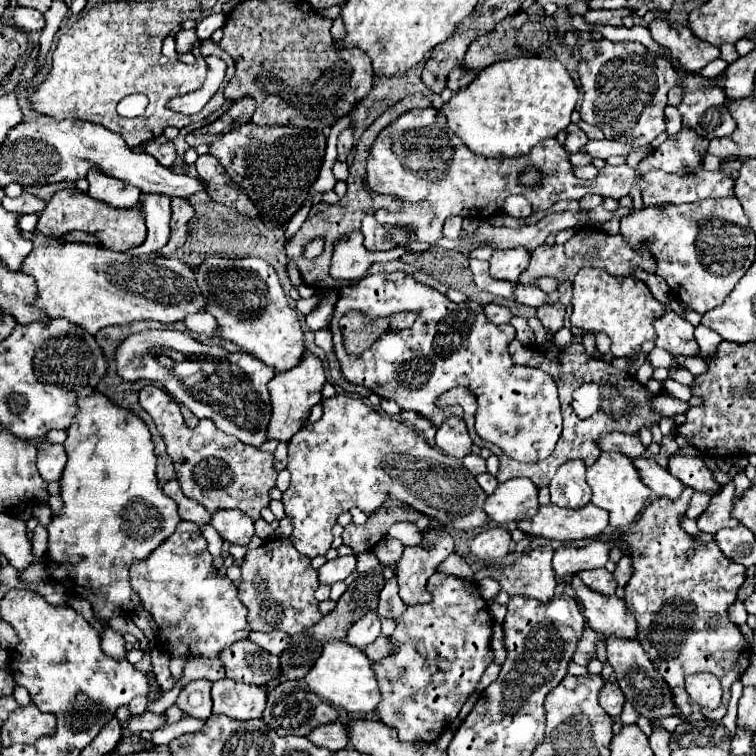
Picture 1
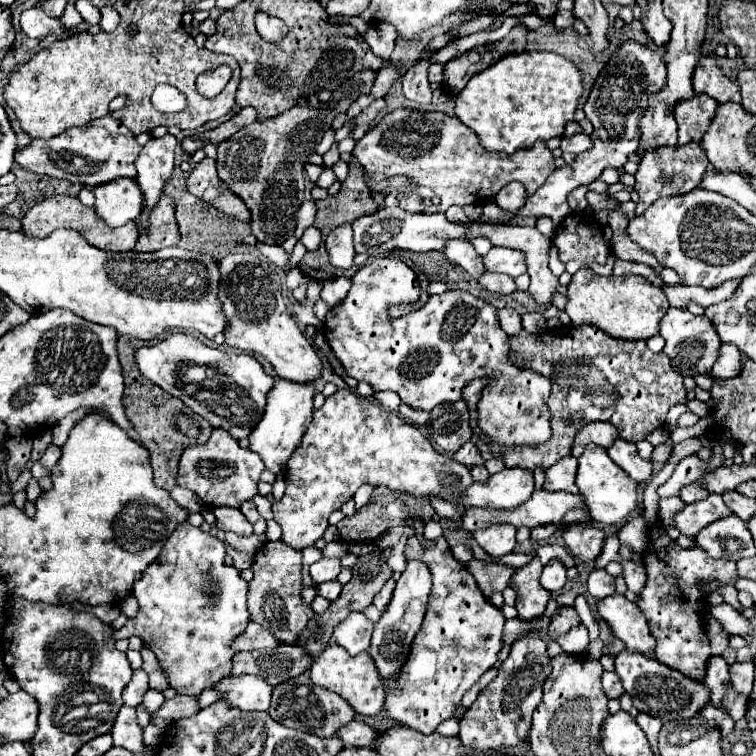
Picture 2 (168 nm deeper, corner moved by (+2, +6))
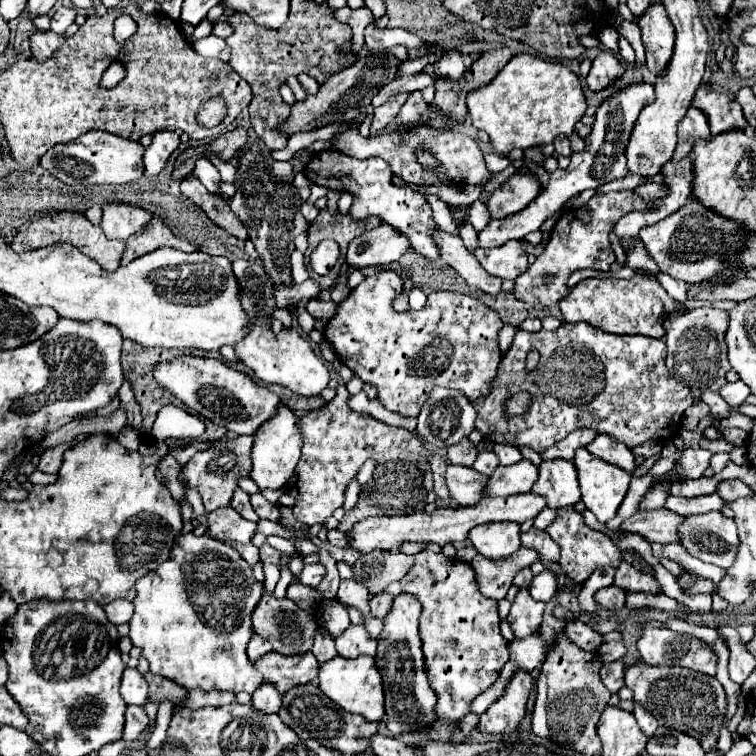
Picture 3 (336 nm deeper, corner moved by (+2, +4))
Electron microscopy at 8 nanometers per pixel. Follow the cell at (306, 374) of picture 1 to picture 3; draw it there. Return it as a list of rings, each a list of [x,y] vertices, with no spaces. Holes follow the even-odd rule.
[[[278,404],[276,416],[272,416],[266,424],[262,424],[260,430],[254,434],[250,478],[260,486],[260,490],[264,488],[278,490],[292,478],[294,468],[300,460],[302,444],[304,442],[302,442],[302,432],[300,432],[300,418],[286,404]]]

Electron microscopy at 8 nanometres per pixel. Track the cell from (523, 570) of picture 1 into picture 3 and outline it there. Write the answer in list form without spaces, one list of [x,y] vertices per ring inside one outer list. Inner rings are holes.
[[[524,568],[516,578],[514,578],[514,584],[520,588],[514,602],[512,602],[512,608],[510,608],[510,614],[508,614],[508,622],[512,626],[512,632],[516,638],[526,638],[530,634],[536,632],[536,628],[540,626],[542,622],[542,614],[544,614],[544,604],[542,602],[536,602],[532,596],[530,596],[530,584],[532,584],[532,570],[530,568]]]

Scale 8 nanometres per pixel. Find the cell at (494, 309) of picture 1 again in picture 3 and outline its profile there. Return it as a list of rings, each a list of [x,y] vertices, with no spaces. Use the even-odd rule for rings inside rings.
[[[504,324],[504,326],[502,326],[502,330],[500,330],[500,334],[498,334],[498,342],[500,342],[500,350],[502,350],[502,352],[506,352],[506,350],[510,348],[516,330],[518,330],[518,328],[512,326],[512,324]]]

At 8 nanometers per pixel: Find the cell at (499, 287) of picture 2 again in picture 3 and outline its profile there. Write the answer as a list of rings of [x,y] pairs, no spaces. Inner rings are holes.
[[[446,232],[434,234],[438,248],[442,250],[442,260],[452,266],[472,288],[480,288],[486,294],[500,294],[502,292],[502,278],[490,276],[480,262],[464,248],[458,236],[450,236]]]

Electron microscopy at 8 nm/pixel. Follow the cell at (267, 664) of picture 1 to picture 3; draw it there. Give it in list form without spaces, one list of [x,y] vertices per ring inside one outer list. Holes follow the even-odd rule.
[[[268,652],[254,662],[254,670],[264,676],[264,682],[274,684],[280,694],[298,684],[314,682],[318,676],[318,660],[312,652],[286,656],[278,652]]]

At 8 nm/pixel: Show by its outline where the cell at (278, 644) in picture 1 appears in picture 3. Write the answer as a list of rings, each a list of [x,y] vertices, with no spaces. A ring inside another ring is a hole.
[[[252,634],[252,638],[250,638],[250,642],[248,642],[248,658],[254,662],[254,660],[258,660],[262,654],[266,654],[266,652],[270,652],[272,648],[270,648],[270,644],[264,640],[264,638],[260,638],[258,634]]]

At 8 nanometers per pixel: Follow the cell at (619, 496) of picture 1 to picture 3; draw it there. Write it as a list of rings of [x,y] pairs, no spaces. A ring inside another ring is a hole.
[[[586,448],[576,450],[574,466],[580,478],[582,502],[600,520],[608,522],[616,516],[630,484],[630,474],[622,468],[600,460]]]

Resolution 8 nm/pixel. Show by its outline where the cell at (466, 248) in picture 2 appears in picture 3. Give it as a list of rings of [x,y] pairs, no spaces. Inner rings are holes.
[[[324,150],[308,162],[306,176],[314,184],[320,184],[324,188],[354,194],[354,202],[352,202],[352,208],[350,208],[350,214],[354,218],[378,216],[378,218],[382,218],[382,222],[392,224],[394,228],[402,230],[410,238],[412,248],[416,252],[424,254],[426,258],[432,258],[432,260],[440,258],[440,250],[438,250],[438,246],[434,242],[434,236],[432,236],[438,230],[438,226],[434,224],[432,208],[430,208],[426,196],[420,194],[420,192],[414,192],[410,186],[396,188],[390,182],[392,170],[382,158],[356,160],[356,158],[350,158],[350,156],[346,156],[342,152],[336,152],[336,150]]]

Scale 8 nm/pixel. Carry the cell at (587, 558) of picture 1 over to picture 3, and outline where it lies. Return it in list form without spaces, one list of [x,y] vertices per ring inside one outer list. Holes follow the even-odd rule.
[[[544,570],[538,576],[534,576],[532,586],[530,586],[532,598],[540,602],[548,602],[558,594],[558,574],[552,570]]]

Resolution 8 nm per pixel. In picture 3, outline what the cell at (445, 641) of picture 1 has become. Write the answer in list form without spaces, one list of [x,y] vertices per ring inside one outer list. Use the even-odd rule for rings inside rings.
[[[432,542],[414,556],[414,566],[400,584],[402,592],[418,596],[422,604],[420,638],[426,676],[438,696],[434,706],[436,718],[456,722],[470,712],[470,702],[498,678],[502,666],[508,662],[508,642],[500,634],[496,600],[480,594],[468,562],[446,558],[440,546]]]

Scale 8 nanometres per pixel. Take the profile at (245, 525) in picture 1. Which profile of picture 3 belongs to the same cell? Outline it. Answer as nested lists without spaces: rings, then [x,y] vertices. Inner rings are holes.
[[[232,506],[210,512],[206,516],[206,522],[208,522],[208,534],[220,542],[236,540],[248,544],[256,534],[256,524],[242,518]]]

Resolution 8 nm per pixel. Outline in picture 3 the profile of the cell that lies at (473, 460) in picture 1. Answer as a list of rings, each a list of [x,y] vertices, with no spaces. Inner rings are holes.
[[[464,438],[462,442],[458,442],[458,444],[454,444],[454,446],[448,448],[448,460],[452,464],[472,466],[476,458],[478,458],[478,450],[476,450],[476,446],[468,438]]]

